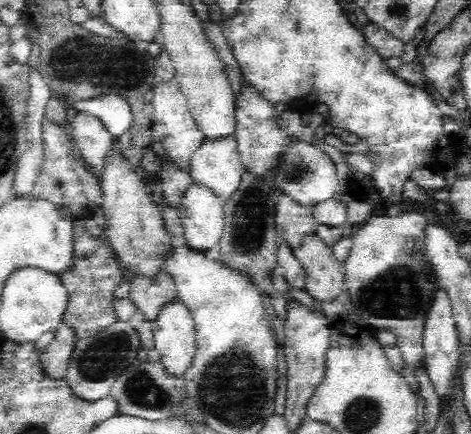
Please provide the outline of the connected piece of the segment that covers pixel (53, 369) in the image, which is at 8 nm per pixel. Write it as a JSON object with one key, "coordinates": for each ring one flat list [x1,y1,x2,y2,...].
{"coordinates":[[62,322,62,326,56,330,54,342,46,348,44,354,40,354,40,360,44,364,44,370,54,380,64,380,68,376,68,368,72,362,72,354,76,352,80,336,76,328]]}

